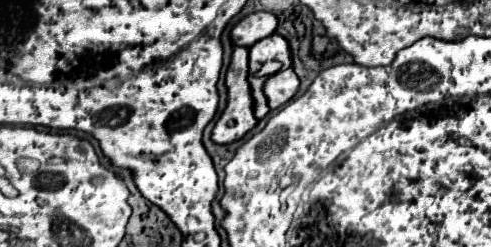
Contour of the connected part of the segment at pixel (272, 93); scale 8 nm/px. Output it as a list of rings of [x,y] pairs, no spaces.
[[[283,69],[267,77],[263,93],[267,97],[269,109],[279,109],[281,105],[285,105],[297,93],[297,89],[299,89],[299,77],[295,75],[293,69]]]

